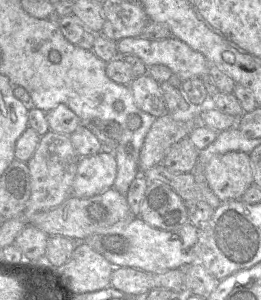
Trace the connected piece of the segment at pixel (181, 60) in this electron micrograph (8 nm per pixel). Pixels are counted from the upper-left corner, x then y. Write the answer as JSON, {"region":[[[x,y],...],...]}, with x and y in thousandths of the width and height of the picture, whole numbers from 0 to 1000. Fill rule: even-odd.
{"region":[[[548,120],[487,123],[452,137],[448,150],[456,190],[529,187],[567,227],[640,220],[697,273],[797,243],[801,207],[785,187],[674,123],[609,133]]]}

